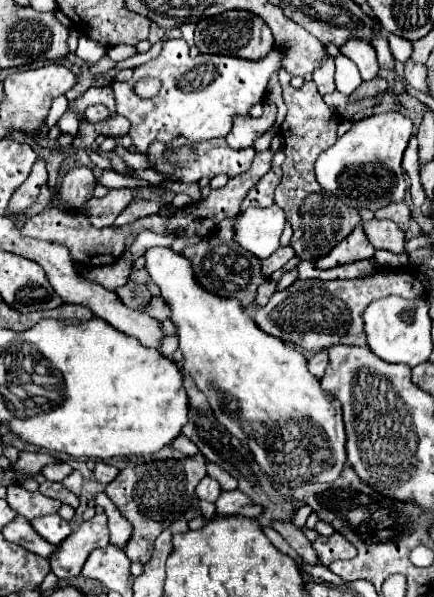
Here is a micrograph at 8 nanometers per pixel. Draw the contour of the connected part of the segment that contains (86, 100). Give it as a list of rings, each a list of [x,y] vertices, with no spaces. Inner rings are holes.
[[[92,87],[92,89],[88,89],[82,97],[78,97],[76,101],[70,101],[70,107],[72,107],[74,111],[78,111],[80,115],[84,113],[86,107],[96,104],[103,104],[110,112],[116,112],[115,99],[113,92],[110,91],[110,87],[104,87],[104,89]]]

